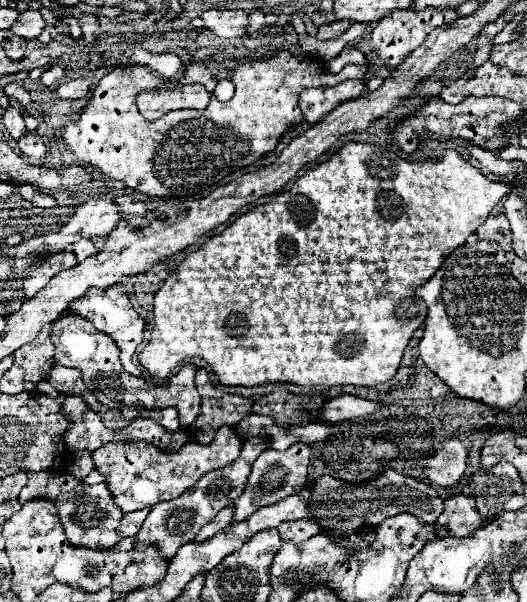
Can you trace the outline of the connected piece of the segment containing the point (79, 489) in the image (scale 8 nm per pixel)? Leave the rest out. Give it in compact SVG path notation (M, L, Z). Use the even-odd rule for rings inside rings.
M54 469L36 471L36 473L28 473L28 483L20 491L20 497L18 497L20 503L32 501L32 499L48 499L56 505L64 533L66 533L68 541L76 547L110 549L120 541L116 527L120 525L124 513L118 509L106 483L86 485L84 481L76 481L76 477L72 477L70 473L62 473L62 471L54 471Z

